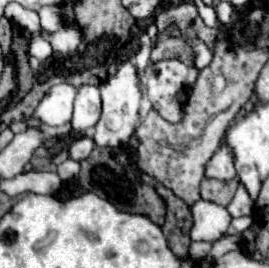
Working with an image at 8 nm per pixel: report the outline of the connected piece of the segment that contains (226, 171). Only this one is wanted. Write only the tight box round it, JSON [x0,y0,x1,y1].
[205,146,235,180]

